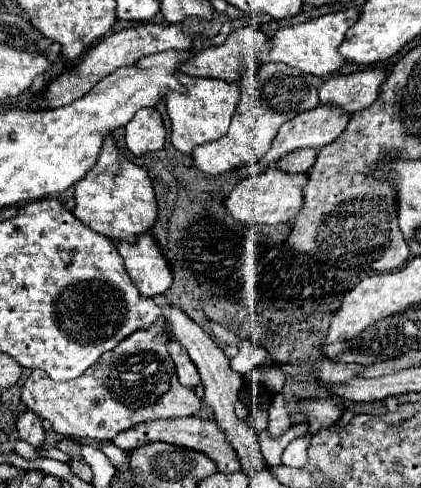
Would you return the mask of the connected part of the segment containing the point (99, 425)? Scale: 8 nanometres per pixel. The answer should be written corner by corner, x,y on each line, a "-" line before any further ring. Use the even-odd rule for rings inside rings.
160,317
152,327
134,331
112,351
104,353
98,359
98,363
88,367
88,371
84,371
84,375
80,375
80,379
74,379
72,383
52,383
52,379
44,375
44,371
34,369
26,379
26,383
22,385
22,401
30,411
40,415
42,419
48,419
56,433
68,437
92,437
100,441
110,441
118,433
146,421
190,417
200,409
200,399
196,397
194,389
184,387
178,381
174,363
168,357
168,343
170,343
168,333
170,329
166,325
166,319

